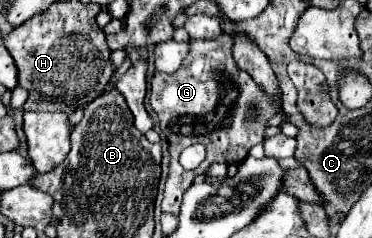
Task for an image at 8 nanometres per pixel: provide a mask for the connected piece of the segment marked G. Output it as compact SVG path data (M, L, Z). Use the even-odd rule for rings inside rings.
M226 34L218 36L216 40L190 40L188 42L188 56L184 58L182 66L174 74L154 74L152 78L152 90L150 90L150 106L158 116L158 124L162 134L168 140L170 150L170 168L162 198L162 210L170 214L178 214L182 194L192 184L194 176L204 172L208 164L212 162L224 162L224 164L238 164L246 158L248 150L256 144L260 144L266 132L264 116L258 118L254 126L244 124L246 106L258 100L264 100L262 88L248 76L248 72L238 70L236 62L232 60L230 44L222 44L222 40L228 40ZM192 144L204 144L206 146L206 160L198 166L202 170L184 170L178 162L180 152L186 146Z

